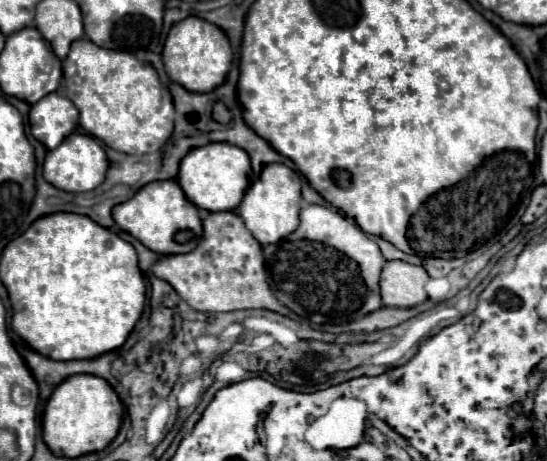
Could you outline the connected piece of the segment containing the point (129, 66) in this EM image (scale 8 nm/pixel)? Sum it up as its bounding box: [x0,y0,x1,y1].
[62,37,175,155]

